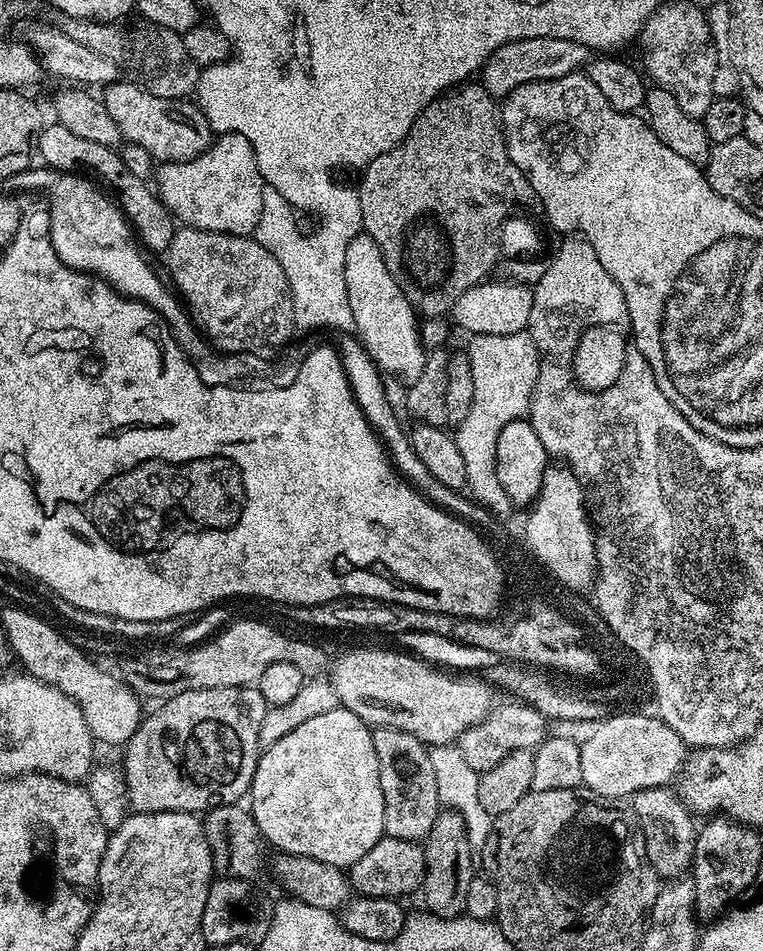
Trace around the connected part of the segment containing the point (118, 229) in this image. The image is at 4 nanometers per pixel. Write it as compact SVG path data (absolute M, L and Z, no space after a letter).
M34 166L8 176L2 186L10 192L46 192L51 244L63 264L79 272L88 272L100 278L104 274L104 248L108 248L108 244L124 244L124 240L134 234L116 201L92 181L76 173L54 171L47 166Z

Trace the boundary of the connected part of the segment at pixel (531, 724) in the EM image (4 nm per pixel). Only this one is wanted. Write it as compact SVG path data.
M519 702L506 703L497 703L486 716L465 728L458 737L462 757L476 773L490 770L490 766L498 766L498 762L502 762L502 758L514 750L535 749L546 739L550 724L538 710Z

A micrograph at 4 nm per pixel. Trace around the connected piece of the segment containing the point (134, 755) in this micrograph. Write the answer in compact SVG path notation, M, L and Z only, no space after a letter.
M259 687L190 690L167 697L161 704L164 704L161 708L141 719L138 730L122 748L122 775L129 805L137 812L204 814L220 804L237 803L240 795L249 791L260 723L270 707L262 698Z

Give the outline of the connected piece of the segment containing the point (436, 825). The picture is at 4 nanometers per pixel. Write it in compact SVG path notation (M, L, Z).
M451 810L441 811L424 837L422 847L424 847L424 881L420 884L420 892L424 895L423 907L435 916L447 920L461 915L464 912L464 895L470 879L469 873L464 873L470 868L470 845L468 831L460 815Z

